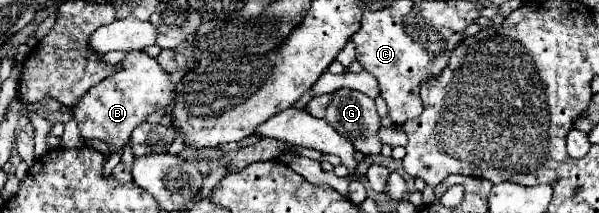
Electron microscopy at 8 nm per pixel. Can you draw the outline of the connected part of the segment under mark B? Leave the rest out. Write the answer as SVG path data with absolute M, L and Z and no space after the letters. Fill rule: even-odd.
M132 50L118 64L116 72L96 86L92 86L76 106L72 106L72 116L78 122L78 130L84 142L100 140L108 144L110 154L120 152L132 134L132 130L144 122L158 108L168 108L174 100L174 86L160 64L146 52Z

